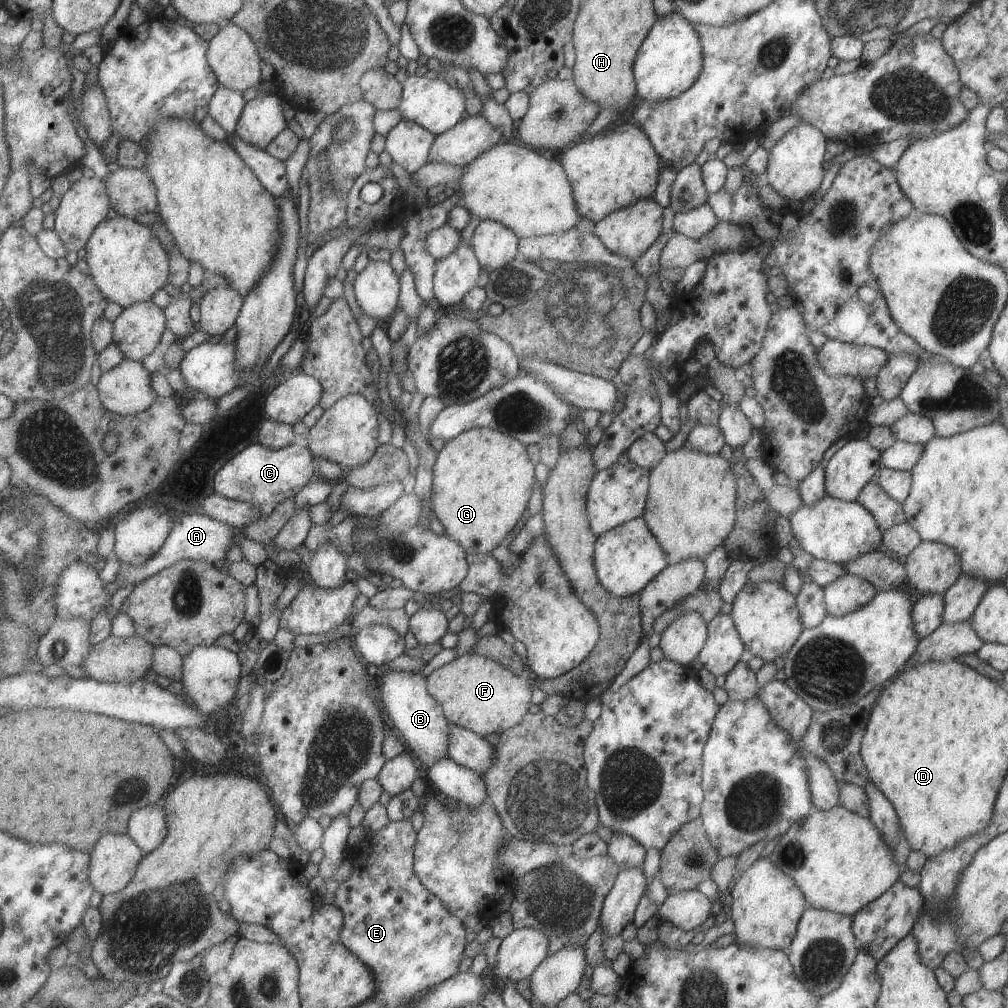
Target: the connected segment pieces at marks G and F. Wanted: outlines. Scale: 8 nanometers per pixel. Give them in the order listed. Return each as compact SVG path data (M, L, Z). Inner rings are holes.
M473 427L464 430L445 442L443 447L436 454L436 459L432 466L432 495L430 496L430 501L432 502L431 510L433 511L433 514L435 514L435 518L441 523L441 526L443 526L445 534L448 537L451 537L454 541L457 541L464 548L465 552L468 552L470 555L491 554L491 550L500 544L505 536L514 536L515 531L522 522L521 520L523 518L528 498L530 497L533 485L536 483L533 468L534 464L529 460L526 446L521 444L518 440L505 436L504 434L487 427Z
M468 654L455 657L433 670L427 677L428 692L444 711L451 725L469 729L479 736L499 734L519 724L529 710L531 677L514 675L493 659Z

